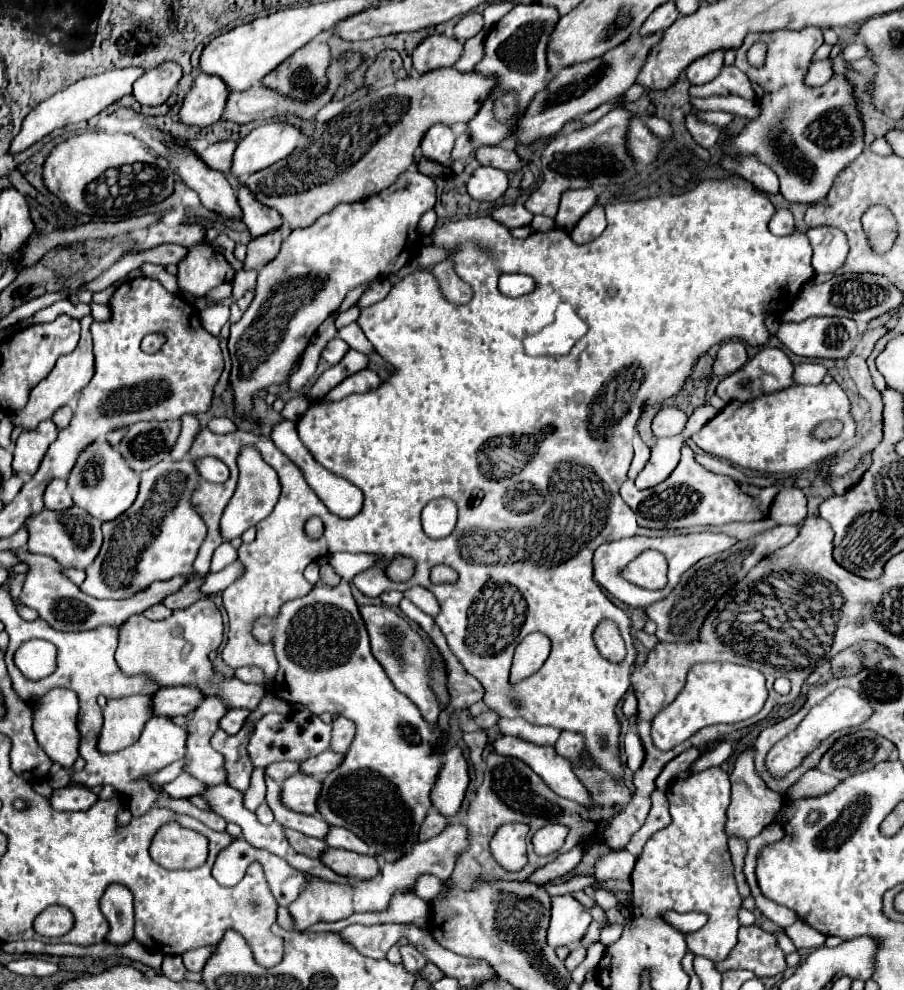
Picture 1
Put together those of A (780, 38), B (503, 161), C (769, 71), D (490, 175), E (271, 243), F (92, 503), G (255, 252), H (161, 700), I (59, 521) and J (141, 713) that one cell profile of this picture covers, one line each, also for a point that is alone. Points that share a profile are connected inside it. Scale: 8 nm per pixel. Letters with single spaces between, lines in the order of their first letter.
A C
B
D
E G
F
H
I
J

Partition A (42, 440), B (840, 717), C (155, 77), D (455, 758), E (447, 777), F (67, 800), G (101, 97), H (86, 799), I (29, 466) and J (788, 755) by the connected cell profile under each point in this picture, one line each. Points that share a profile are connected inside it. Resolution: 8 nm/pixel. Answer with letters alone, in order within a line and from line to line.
A I
B J
C
D E
F H
G

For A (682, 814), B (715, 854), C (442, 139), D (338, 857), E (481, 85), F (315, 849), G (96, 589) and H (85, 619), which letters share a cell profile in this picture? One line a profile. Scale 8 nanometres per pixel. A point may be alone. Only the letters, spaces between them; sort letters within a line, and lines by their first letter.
A B
C
D
E
F
G
H

